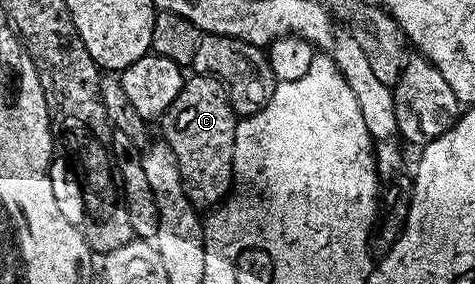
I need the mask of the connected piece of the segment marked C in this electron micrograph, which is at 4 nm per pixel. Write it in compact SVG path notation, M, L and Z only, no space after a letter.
M193 74L186 79L175 102L160 117L163 142L173 151L179 174L183 178L183 190L198 210L213 210L230 195L233 186L233 155L235 154L235 130L238 115L234 112L225 85L216 76Z

